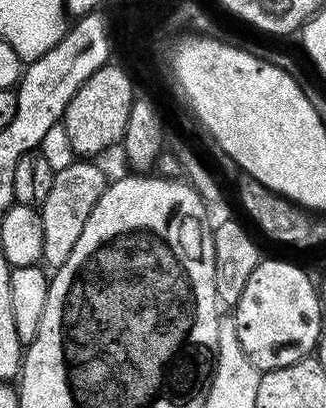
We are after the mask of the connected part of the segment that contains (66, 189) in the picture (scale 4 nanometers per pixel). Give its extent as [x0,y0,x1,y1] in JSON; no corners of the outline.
[40,159,108,271]

